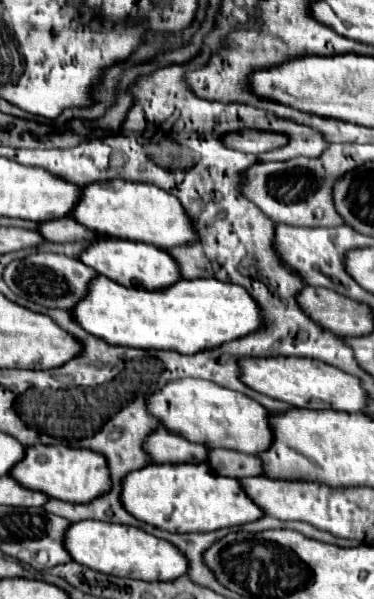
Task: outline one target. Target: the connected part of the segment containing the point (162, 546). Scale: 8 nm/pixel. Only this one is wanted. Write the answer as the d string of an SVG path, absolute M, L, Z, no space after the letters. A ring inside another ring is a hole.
M82 520L68 528L66 548L76 562L86 564L88 568L94 568L98 572L106 572L122 578L130 576L136 580L174 582L188 572L188 558L172 542L156 538L134 526ZM116 572L152 572L152 574L116 574Z

